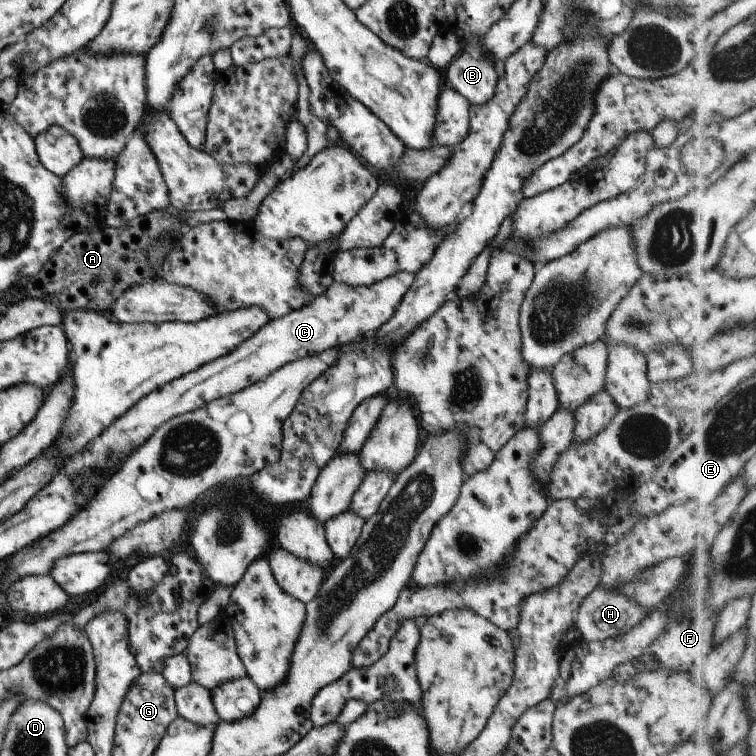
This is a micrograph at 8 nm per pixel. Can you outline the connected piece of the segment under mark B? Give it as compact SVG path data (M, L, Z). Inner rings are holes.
M466 39L462 52L448 66L446 78L471 106L482 107L492 101L499 80L494 61L488 59L481 50L481 39Z

